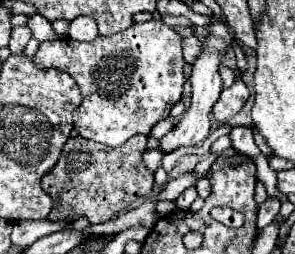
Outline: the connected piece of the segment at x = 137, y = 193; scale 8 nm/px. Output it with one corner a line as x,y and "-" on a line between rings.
136,135
122,147
108,147
84,137
70,137
56,167
42,177
42,189
54,199
50,221
88,217
92,225
110,221
138,197
146,197
154,187
154,173
144,165
142,153
146,137

